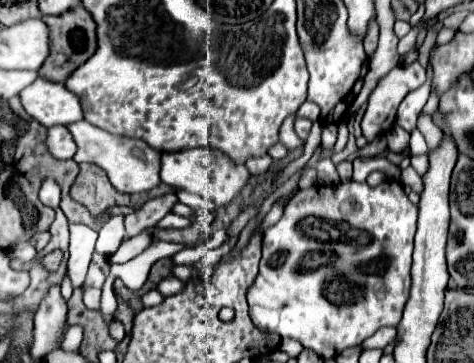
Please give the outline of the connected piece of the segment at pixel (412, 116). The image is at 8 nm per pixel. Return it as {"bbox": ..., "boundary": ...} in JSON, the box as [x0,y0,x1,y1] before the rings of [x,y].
{"bbox":[397,64,433,132],"boundary":[[[428,64],[426,70],[427,80],[425,84],[423,84],[423,88],[417,88],[415,92],[411,92],[411,94],[401,102],[401,106],[399,106],[397,124],[399,124],[403,130],[407,130],[407,132],[411,132],[411,130],[415,128],[417,116],[419,116],[419,112],[423,110],[423,106],[425,106],[425,102],[427,102],[427,98],[430,96],[431,79],[433,75],[433,69],[430,64]]]}

